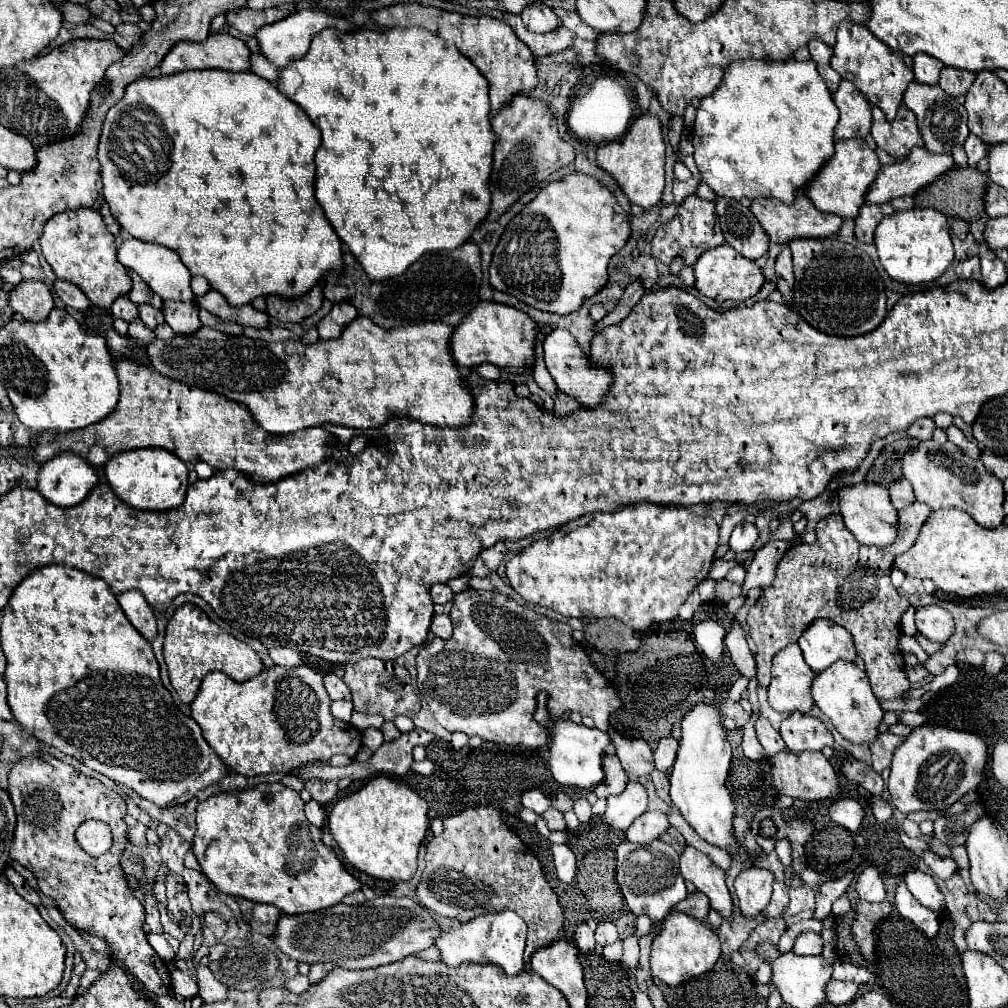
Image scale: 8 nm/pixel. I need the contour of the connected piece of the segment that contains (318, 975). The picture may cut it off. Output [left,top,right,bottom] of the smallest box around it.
[309,964,333,984]

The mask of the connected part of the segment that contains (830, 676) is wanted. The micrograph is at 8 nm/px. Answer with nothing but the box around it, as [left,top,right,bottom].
[811,660,883,744]

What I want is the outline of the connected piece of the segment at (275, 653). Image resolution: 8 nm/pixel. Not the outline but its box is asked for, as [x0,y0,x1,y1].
[269,648,301,668]

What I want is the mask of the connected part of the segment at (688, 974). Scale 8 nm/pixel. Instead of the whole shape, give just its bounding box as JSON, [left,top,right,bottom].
[651,912,721,986]

